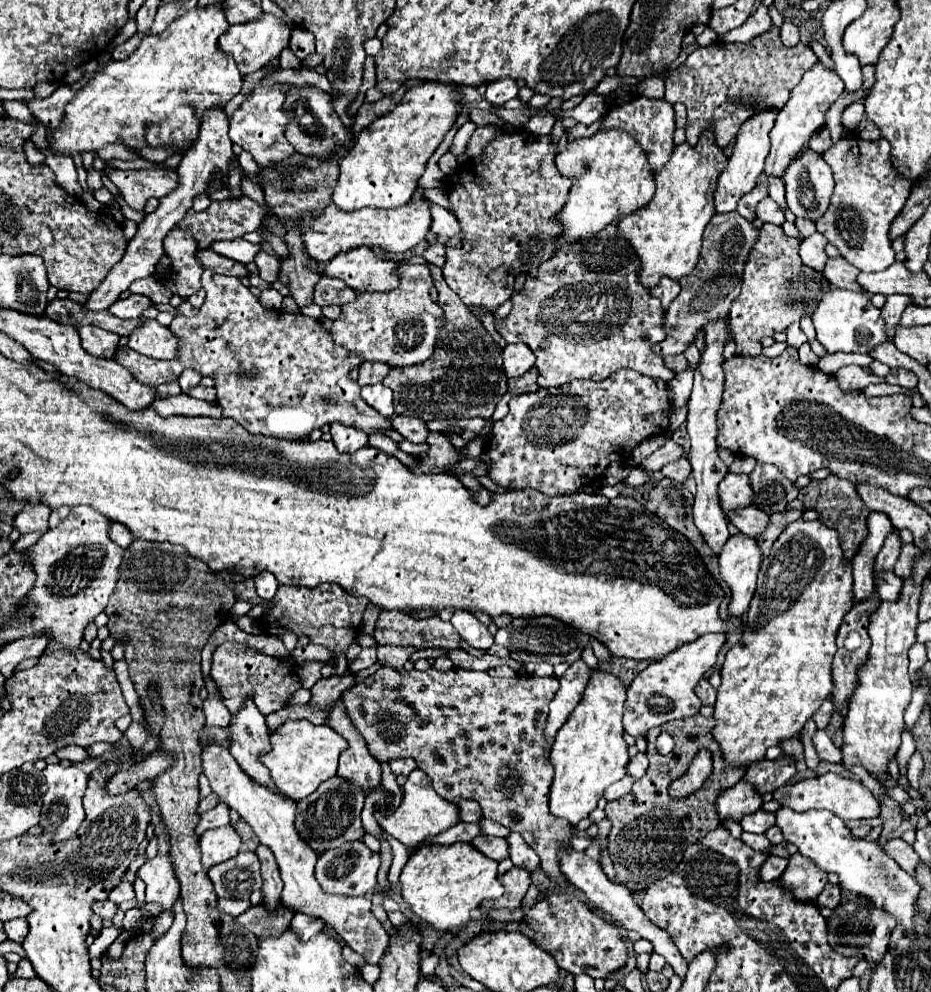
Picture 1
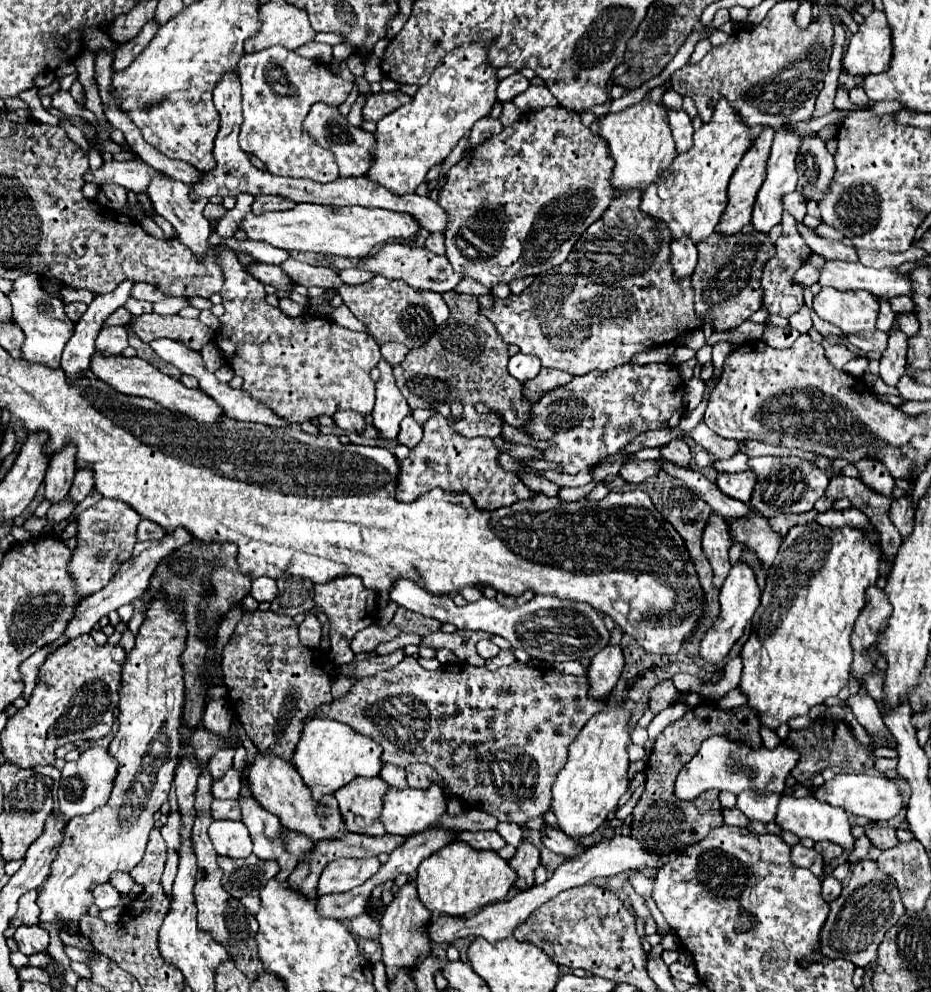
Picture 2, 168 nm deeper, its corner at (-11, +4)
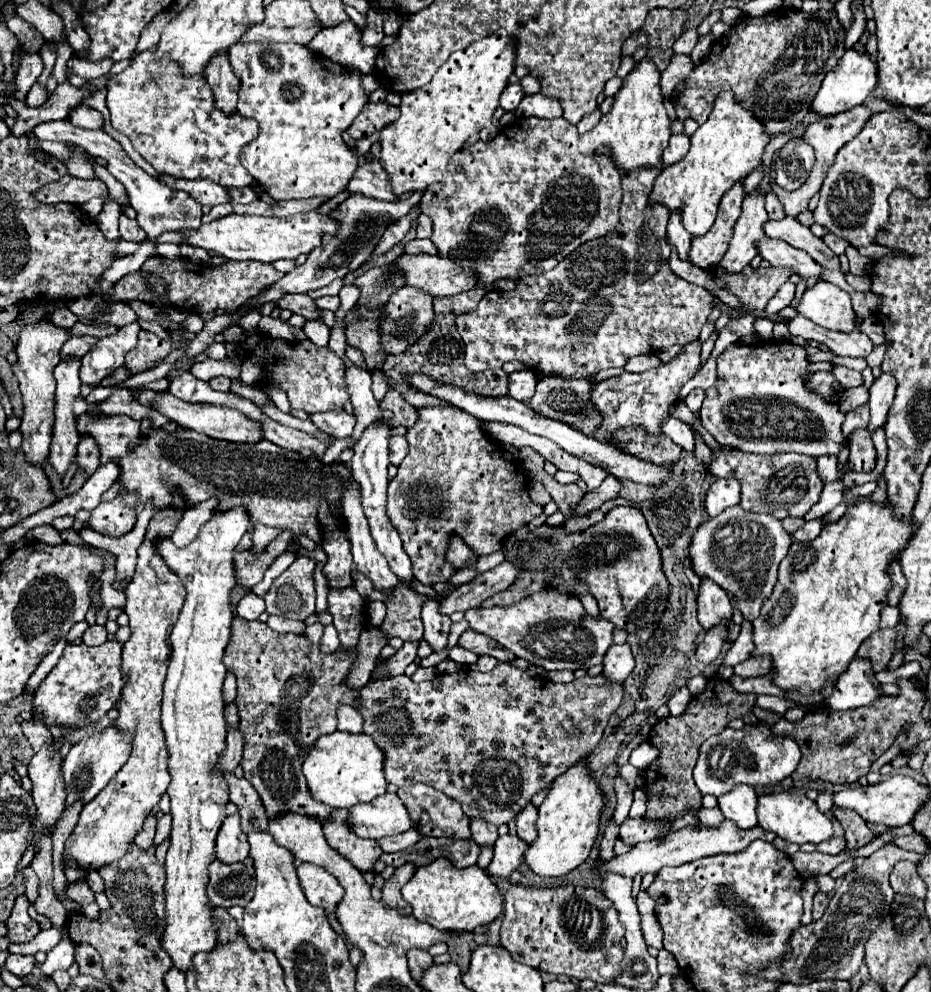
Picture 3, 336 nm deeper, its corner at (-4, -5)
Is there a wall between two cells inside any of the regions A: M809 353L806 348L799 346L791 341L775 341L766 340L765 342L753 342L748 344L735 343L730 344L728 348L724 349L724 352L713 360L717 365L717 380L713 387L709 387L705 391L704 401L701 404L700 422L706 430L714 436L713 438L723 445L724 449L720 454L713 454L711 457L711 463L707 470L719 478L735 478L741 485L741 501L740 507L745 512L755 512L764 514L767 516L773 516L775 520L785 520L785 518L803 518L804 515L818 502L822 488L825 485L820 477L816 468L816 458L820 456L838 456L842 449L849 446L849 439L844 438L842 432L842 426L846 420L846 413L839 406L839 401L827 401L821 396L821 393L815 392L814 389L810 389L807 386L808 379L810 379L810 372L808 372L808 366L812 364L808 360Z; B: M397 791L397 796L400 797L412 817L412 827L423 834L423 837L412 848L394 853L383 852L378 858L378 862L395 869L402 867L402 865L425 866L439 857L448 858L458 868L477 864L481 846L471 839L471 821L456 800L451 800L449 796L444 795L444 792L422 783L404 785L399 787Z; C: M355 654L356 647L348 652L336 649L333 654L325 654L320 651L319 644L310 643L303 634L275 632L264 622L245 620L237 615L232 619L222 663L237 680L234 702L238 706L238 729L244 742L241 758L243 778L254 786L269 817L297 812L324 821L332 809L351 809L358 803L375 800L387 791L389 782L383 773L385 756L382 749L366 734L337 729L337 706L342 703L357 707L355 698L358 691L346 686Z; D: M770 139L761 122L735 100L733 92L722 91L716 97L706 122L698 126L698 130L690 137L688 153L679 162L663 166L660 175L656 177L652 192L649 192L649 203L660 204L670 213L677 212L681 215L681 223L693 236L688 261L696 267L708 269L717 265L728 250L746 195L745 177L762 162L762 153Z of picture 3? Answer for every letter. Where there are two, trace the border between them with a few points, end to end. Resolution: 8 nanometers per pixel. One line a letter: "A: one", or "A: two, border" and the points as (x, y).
A: two, border (726, 448), (735, 447), (738, 450), (759, 454), (793, 451), (809, 455), (815, 459)
B: two, border (423, 837), (445, 835), (470, 839)
C: two, border (336, 729), (321, 735), (305, 753), (301, 763), (308, 793), (317, 802), (333, 808)
D: two, border (744, 179), (738, 179), (721, 196), (715, 219), (709, 228), (702, 235), (693, 237)

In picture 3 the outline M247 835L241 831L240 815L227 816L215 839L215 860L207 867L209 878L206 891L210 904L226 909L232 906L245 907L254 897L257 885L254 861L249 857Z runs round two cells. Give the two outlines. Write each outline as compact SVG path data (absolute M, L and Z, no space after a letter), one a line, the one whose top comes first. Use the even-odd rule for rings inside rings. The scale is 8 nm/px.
M240 815L227 816L215 839L215 859L225 863L243 862L249 857L247 835L241 831Z
M250 857L230 864L215 859L207 867L207 876L210 904L226 909L237 905L245 907L254 897L257 878Z

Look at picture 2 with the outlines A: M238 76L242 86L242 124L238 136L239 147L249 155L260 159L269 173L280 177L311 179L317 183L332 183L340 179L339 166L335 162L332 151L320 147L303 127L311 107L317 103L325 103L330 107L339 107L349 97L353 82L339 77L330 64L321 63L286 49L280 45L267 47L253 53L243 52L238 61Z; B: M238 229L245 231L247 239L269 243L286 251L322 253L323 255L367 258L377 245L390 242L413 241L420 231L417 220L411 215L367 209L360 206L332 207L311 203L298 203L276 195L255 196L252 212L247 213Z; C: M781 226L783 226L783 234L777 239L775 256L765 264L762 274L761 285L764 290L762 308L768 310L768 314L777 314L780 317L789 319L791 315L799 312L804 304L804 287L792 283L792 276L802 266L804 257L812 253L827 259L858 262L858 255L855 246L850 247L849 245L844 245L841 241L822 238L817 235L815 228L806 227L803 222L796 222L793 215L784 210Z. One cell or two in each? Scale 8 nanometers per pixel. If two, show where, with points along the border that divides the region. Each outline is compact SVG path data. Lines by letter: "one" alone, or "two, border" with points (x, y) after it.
A: one
B: two, border (295, 203), (286, 210), (268, 211), (261, 214), (251, 212)
C: two, border (796, 222), (796, 231), (811, 252)

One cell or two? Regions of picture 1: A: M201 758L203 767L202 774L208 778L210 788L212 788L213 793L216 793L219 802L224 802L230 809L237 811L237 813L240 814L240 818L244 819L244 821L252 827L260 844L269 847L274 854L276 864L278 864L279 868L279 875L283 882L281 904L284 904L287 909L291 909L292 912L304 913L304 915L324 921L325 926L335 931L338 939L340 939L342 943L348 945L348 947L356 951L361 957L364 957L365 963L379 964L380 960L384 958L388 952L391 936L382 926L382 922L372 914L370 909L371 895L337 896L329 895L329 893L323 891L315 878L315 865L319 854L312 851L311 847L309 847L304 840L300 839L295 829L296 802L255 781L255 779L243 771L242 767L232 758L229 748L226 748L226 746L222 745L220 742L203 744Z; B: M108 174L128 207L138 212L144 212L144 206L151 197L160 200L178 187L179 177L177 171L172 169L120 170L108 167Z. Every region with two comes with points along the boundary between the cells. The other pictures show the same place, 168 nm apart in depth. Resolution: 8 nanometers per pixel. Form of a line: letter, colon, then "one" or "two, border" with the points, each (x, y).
A: one
B: one

